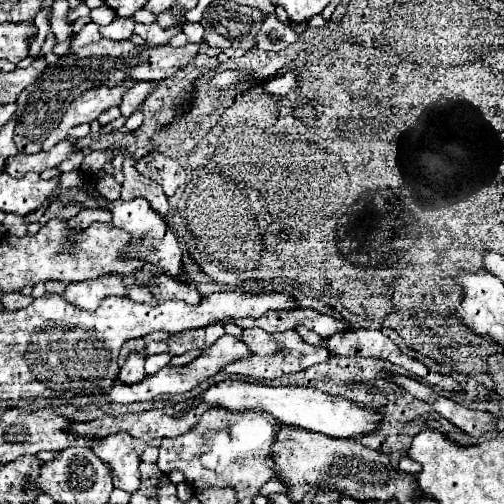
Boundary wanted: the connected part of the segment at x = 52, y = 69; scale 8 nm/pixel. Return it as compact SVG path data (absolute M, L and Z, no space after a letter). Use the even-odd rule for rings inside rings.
M98 40L82 46L74 56L62 56L60 62L48 66L42 76L28 86L20 98L16 100L16 132L14 142L20 152L40 152L42 142L50 136L50 132L60 124L68 104L84 94L90 88L98 88L100 84L124 84L126 78L136 82L152 82L158 84L162 78L168 78L176 70L184 68L190 58L198 52L200 44L186 44L184 48L172 48L170 44L164 46L136 46L130 40Z

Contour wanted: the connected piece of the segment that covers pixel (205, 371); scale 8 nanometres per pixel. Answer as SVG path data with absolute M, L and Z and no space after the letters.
M224 334L222 338L218 338L210 348L206 348L198 358L194 358L186 366L164 366L156 374L146 376L144 380L140 380L140 384L120 384L120 380L114 380L112 388L104 390L102 394L106 398L110 398L112 402L118 402L118 404L132 404L132 402L138 402L138 400L152 400L154 396L160 396L160 394L184 394L184 392L192 390L196 384L204 382L208 376L220 372L220 368L224 364L228 364L232 360L240 360L244 356L250 356L250 350L238 338Z

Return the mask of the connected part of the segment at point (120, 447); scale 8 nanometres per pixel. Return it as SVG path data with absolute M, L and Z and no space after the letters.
M118 432L116 436L92 440L92 452L110 466L116 488L134 492L140 486L140 458L134 450L132 436L128 436L126 432Z

